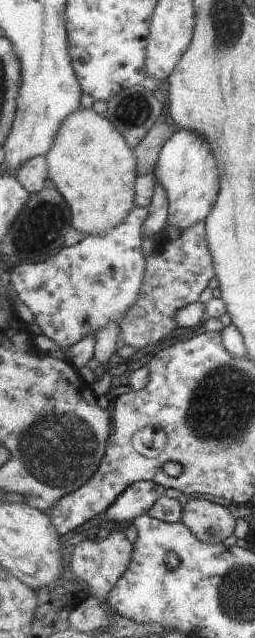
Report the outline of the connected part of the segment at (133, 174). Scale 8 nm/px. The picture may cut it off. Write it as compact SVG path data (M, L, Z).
M82 109L67 117L55 147L48 155L50 178L72 208L74 227L87 236L107 234L120 227L136 207L136 183L138 182L138 157L118 128L95 109Z

